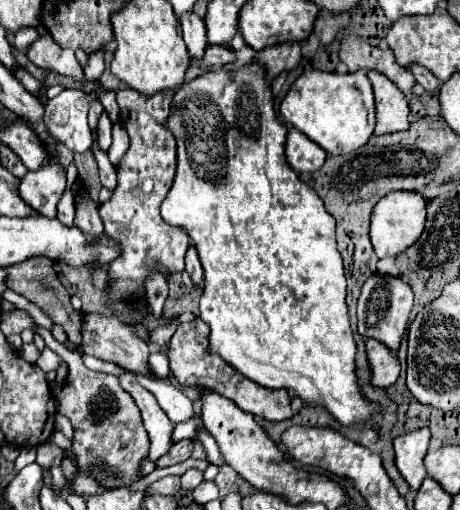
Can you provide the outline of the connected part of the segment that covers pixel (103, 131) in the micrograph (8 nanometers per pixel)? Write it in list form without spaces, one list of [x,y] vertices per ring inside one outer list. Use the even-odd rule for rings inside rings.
[[[103,113],[103,115],[101,115],[101,119],[99,119],[97,141],[99,141],[99,149],[107,153],[107,149],[111,147],[111,121],[109,121],[107,113]]]

